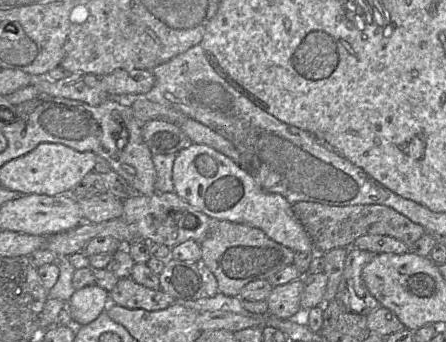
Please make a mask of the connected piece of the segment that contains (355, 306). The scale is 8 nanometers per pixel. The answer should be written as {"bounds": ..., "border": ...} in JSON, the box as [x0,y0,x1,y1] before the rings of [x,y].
{"bounds":[336,248,381,316],"border":[[[349,248],[336,293],[336,298],[341,300],[348,310],[361,316],[367,316],[381,307],[379,301],[370,294],[361,279],[362,269],[375,255],[368,251]]]}

